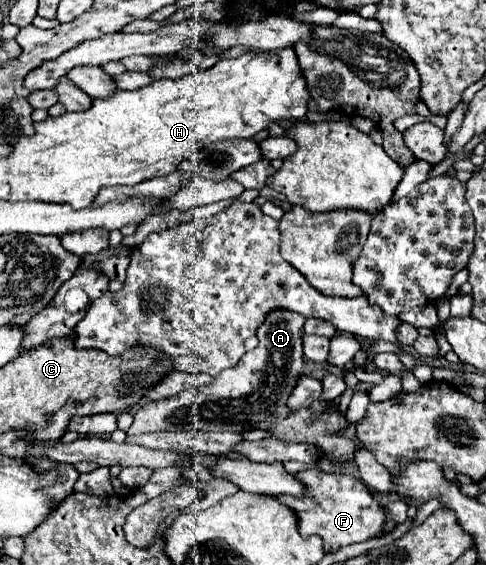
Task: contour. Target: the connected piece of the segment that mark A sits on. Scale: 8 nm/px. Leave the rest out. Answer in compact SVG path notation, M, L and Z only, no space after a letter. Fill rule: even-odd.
M276 308L268 312L264 324L256 330L256 336L260 340L258 348L252 352L246 352L242 362L238 362L236 368L222 370L218 378L212 380L212 384L206 390L186 390L178 394L176 398L168 398L162 402L148 402L144 404L136 416L134 424L130 426L128 434L146 434L146 432L160 432L160 430L172 430L172 432L182 432L182 430L206 430L206 432L246 432L254 428L268 430L272 424L282 422L288 418L290 408L288 408L288 398L292 390L296 388L296 382L302 374L304 368L304 352L302 352L302 336L304 336L304 326L306 318L302 314Z

